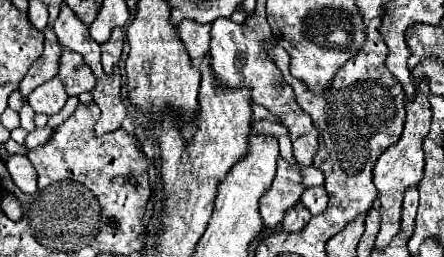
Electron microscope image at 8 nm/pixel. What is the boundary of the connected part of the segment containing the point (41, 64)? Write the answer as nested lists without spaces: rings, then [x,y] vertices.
[[[51,26],[44,30],[45,51],[43,55],[31,65],[29,73],[25,75],[25,79],[19,85],[19,91],[23,97],[29,97],[29,93],[33,89],[37,89],[39,85],[43,85],[45,81],[53,79],[59,71],[59,59],[61,59],[61,45]]]

